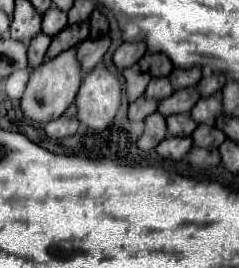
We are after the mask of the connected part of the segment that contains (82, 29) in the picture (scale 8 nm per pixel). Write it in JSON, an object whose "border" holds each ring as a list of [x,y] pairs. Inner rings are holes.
{"border":[[[82,22],[82,24],[76,24],[76,26],[68,26],[68,28],[62,30],[58,36],[52,38],[52,44],[50,44],[46,56],[48,56],[48,58],[54,58],[54,56],[58,56],[60,52],[78,46],[78,44],[84,42],[86,38],[88,38],[88,22]]]}

